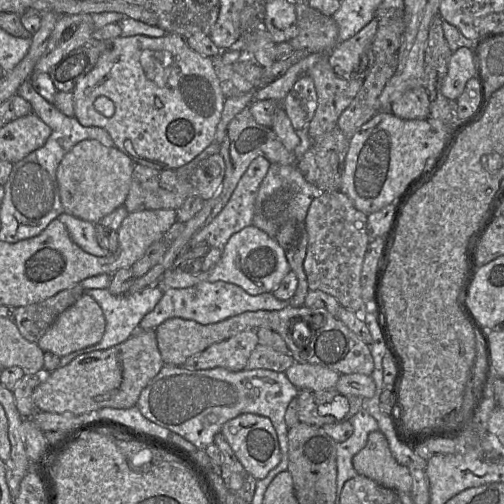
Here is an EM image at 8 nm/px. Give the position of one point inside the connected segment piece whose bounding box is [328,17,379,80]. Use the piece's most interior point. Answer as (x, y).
(352, 59)

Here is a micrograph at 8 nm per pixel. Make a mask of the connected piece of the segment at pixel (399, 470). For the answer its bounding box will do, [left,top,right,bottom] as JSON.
[352,430,412,493]

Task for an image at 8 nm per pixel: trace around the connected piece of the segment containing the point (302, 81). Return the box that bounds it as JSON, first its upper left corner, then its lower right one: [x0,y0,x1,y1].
[281,74,317,130]

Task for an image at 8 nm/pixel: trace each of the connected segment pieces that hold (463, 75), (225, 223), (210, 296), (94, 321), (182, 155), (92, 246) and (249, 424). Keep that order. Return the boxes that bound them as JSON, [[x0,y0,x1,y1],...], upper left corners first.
[[442,47,475,100],[189,156,271,249],[139,281,290,330],[37,293,105,357],[73,33,225,170],[58,212,111,257],[220,413,281,480]]

